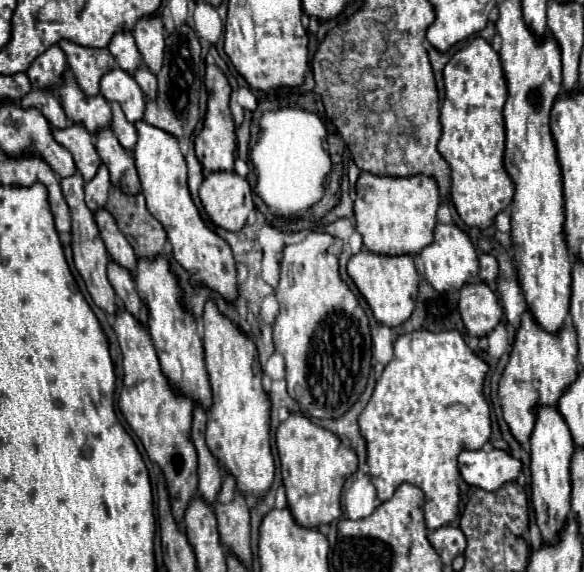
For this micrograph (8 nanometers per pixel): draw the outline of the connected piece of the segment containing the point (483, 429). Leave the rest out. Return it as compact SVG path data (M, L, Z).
M416 330L416 332L410 332L410 334L400 334L396 338L396 342L394 342L394 358L386 364L382 376L376 382L376 388L374 388L374 394L372 394L370 402L366 404L364 412L358 418L360 432L362 432L362 436L366 440L366 446L368 446L368 468L370 468L372 482L374 482L374 486L378 490L378 498L382 502L384 500L390 500L392 494L394 494L394 490L402 482L410 482L410 484L418 486L420 490L424 490L424 496L426 496L426 512L424 512L424 518L426 518L426 526L432 528L432 530L450 524L458 516L458 500L460 500L458 480L460 480L460 472L458 472L456 458L458 458L460 450L480 450L488 442L488 438L490 438L490 408L488 408L488 402L486 402L486 398L482 394L482 384L484 384L486 372L488 372L488 364L464 342L464 338L462 338L462 334L458 330L442 330L442 332Z

